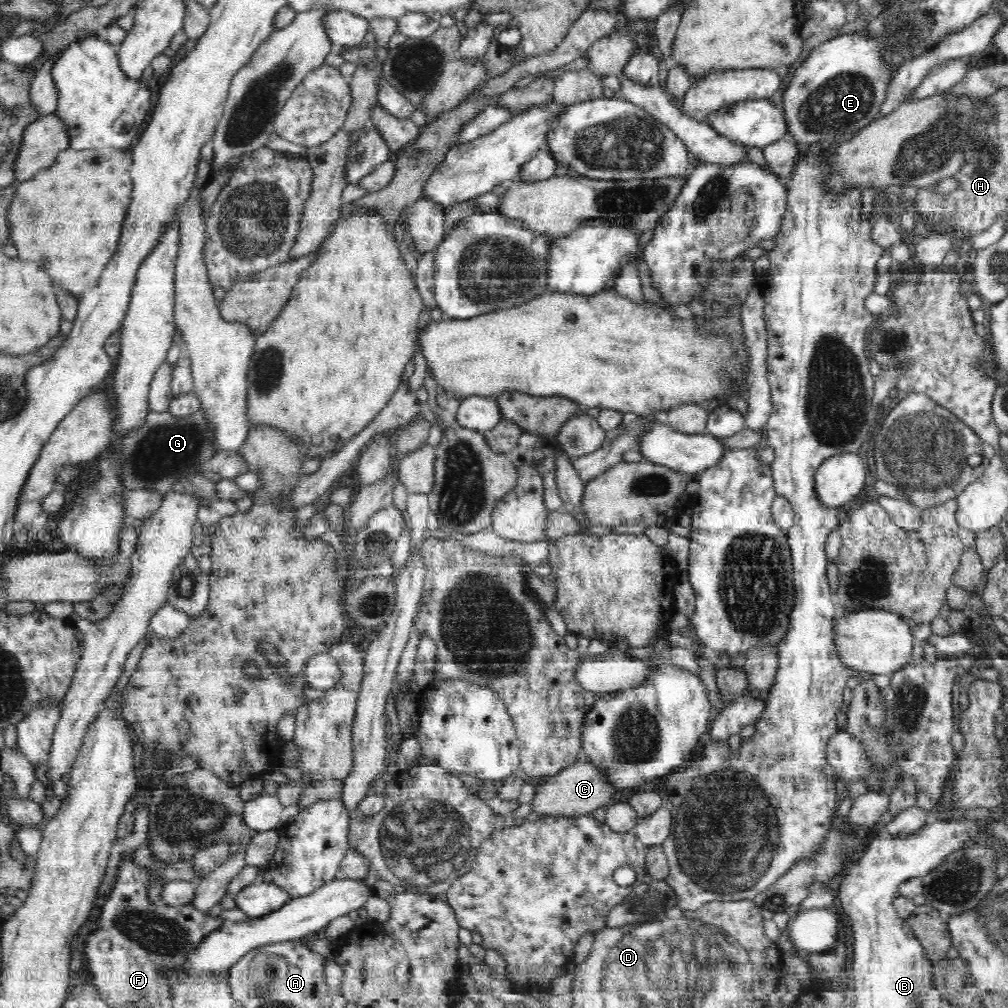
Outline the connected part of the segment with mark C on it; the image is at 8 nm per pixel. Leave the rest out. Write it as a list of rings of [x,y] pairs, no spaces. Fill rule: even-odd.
[[[576,762],[574,765],[565,768],[551,777],[548,784],[540,785],[538,792],[535,792],[533,801],[530,802],[533,810],[543,816],[584,816],[601,806],[609,806],[614,800],[616,789],[608,784],[608,777],[600,772],[594,765],[584,762]]]

